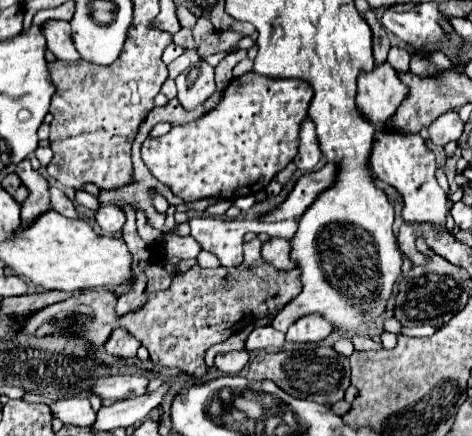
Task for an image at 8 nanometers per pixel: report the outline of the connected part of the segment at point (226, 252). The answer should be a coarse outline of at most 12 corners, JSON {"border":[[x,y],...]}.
{"border":[[200,218],[190,234],[222,266],[242,262],[242,236],[290,240],[296,220]]}

